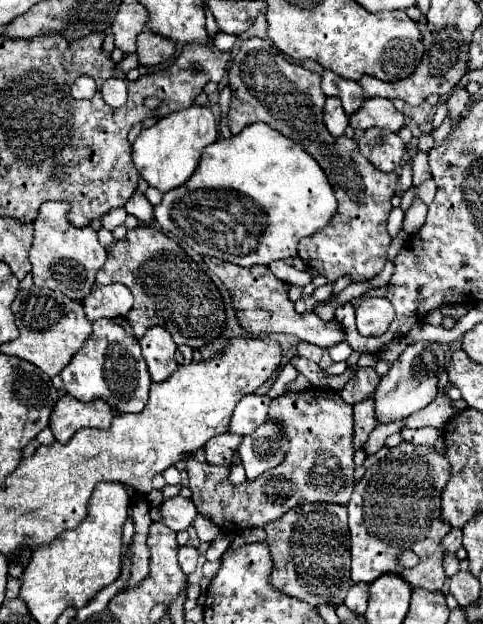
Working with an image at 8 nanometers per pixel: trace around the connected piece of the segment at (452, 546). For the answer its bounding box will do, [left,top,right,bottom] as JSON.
[442,528,462,552]

